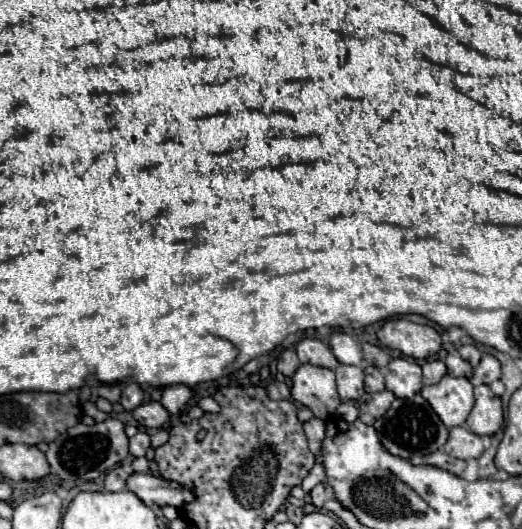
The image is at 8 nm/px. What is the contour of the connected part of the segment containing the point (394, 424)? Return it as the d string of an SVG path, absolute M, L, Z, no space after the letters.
M420 394L414 396L412 400L394 400L386 416L376 420L374 428L388 452L410 460L418 460L426 454L440 450L446 444L446 436L448 436L448 428L440 422L440 418L434 414L430 404Z

